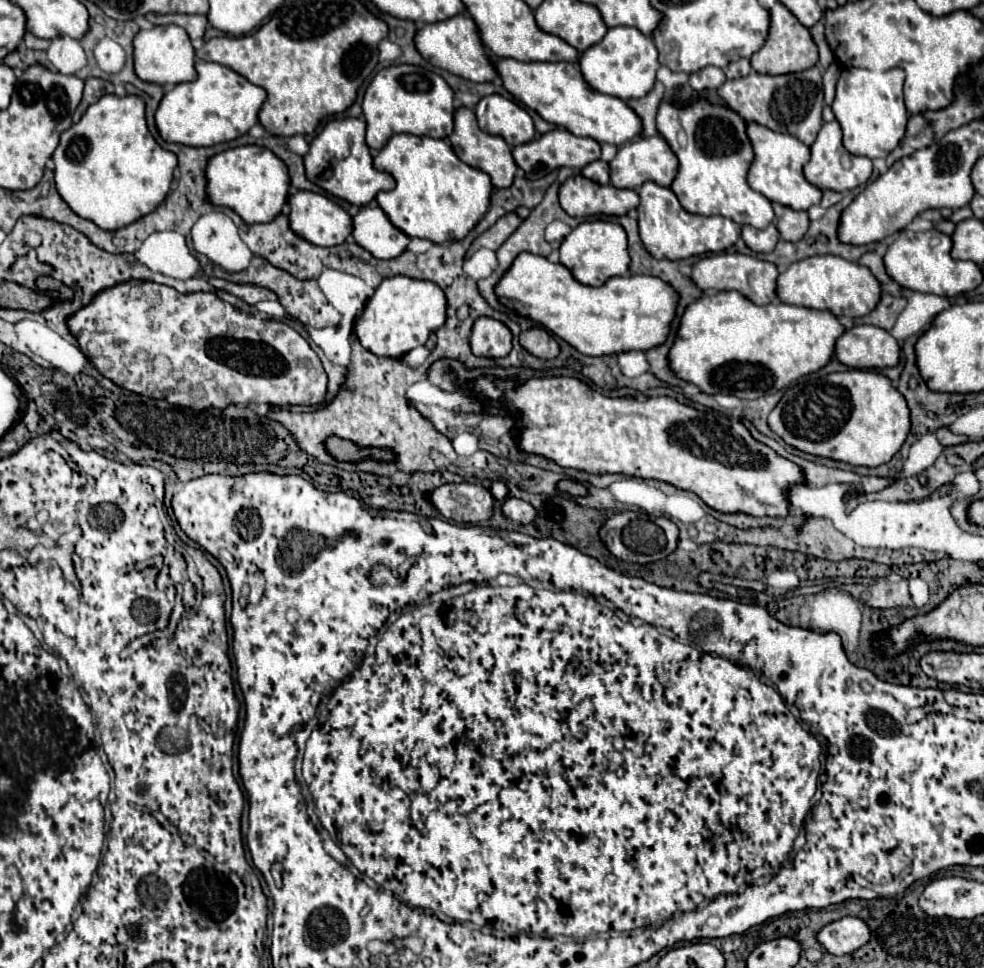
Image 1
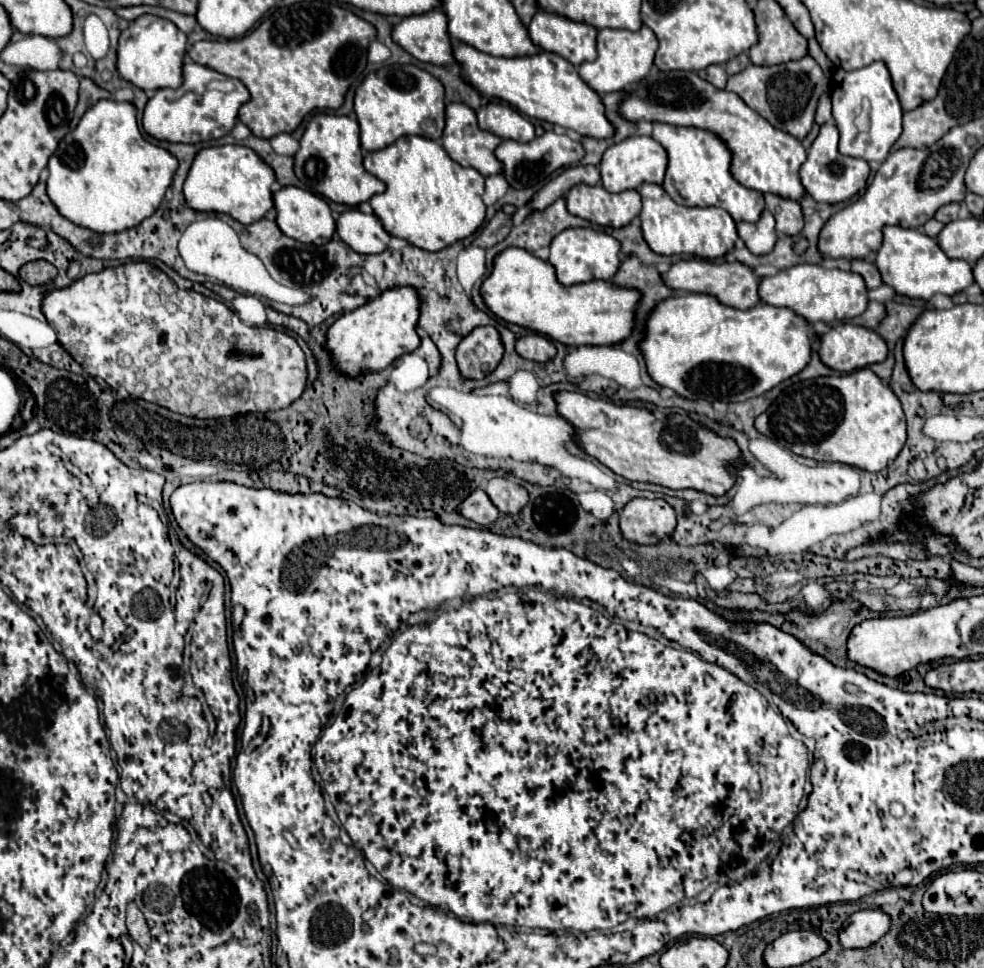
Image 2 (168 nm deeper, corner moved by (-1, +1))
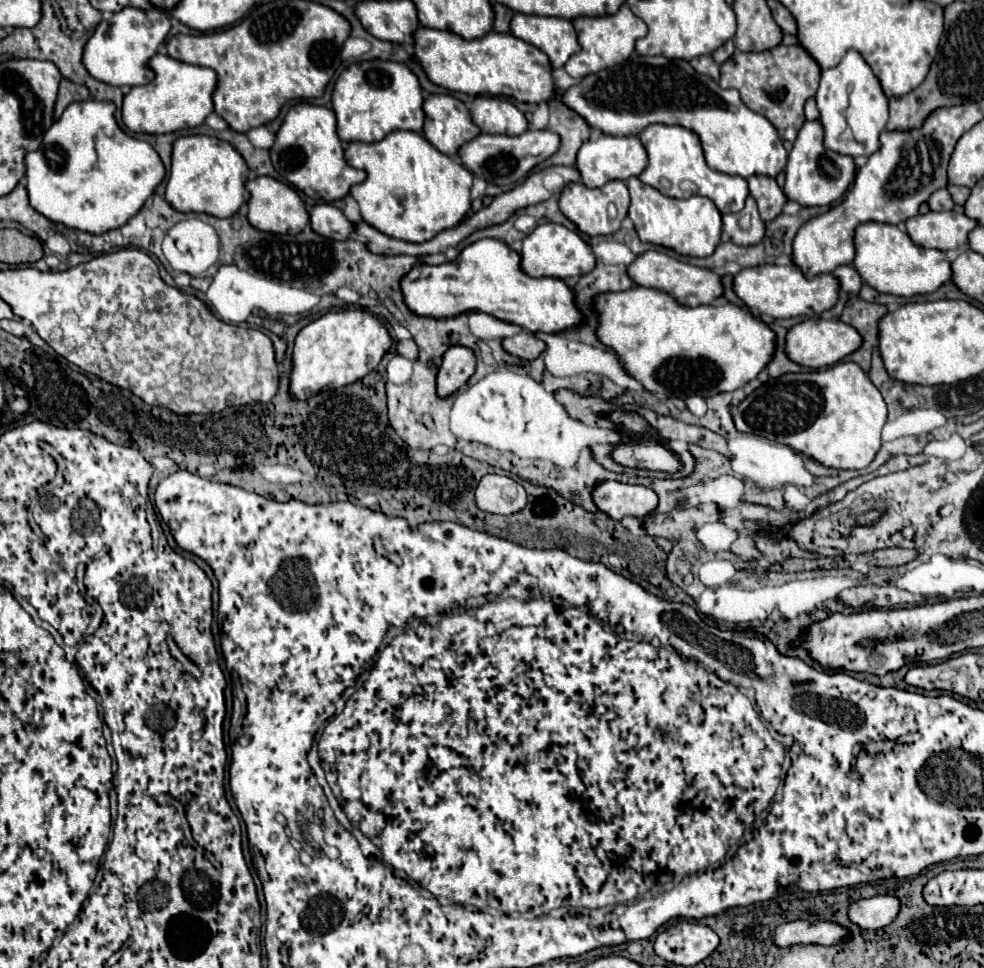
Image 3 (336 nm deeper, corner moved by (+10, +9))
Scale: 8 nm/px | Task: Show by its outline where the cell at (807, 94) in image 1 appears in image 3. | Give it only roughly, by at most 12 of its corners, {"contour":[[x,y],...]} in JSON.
{"contour":[[800,45],[736,51],[720,87],[736,89],[784,141],[804,125],[818,63]]}

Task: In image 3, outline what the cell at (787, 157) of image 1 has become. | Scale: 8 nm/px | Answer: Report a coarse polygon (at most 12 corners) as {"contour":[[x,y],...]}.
{"contour":[[632,53],[562,103],[610,137],[700,137],[708,167],[776,177],[788,153],[736,89]]}

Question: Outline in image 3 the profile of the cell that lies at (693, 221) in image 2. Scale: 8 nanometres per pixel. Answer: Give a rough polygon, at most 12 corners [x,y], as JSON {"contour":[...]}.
{"contour":[[628,179],[642,241],[686,257],[720,243],[722,215],[702,195],[672,199]]}

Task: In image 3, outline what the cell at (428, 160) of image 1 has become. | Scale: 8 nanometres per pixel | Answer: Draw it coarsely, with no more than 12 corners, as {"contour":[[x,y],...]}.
{"contour":[[422,133],[348,143],[362,219],[424,243],[470,211],[472,173]]}

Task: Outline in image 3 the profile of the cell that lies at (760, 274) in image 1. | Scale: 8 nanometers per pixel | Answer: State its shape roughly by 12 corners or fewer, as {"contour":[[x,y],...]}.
{"contour":[[646,251],[626,267],[636,285],[684,307],[710,305],[722,283],[710,269]]}

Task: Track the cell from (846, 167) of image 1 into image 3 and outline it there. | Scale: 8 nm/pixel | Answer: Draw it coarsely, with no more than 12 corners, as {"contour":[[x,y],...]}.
{"contour":[[820,121],[788,153],[784,195],[800,207],[834,203],[854,159],[826,153]]}

